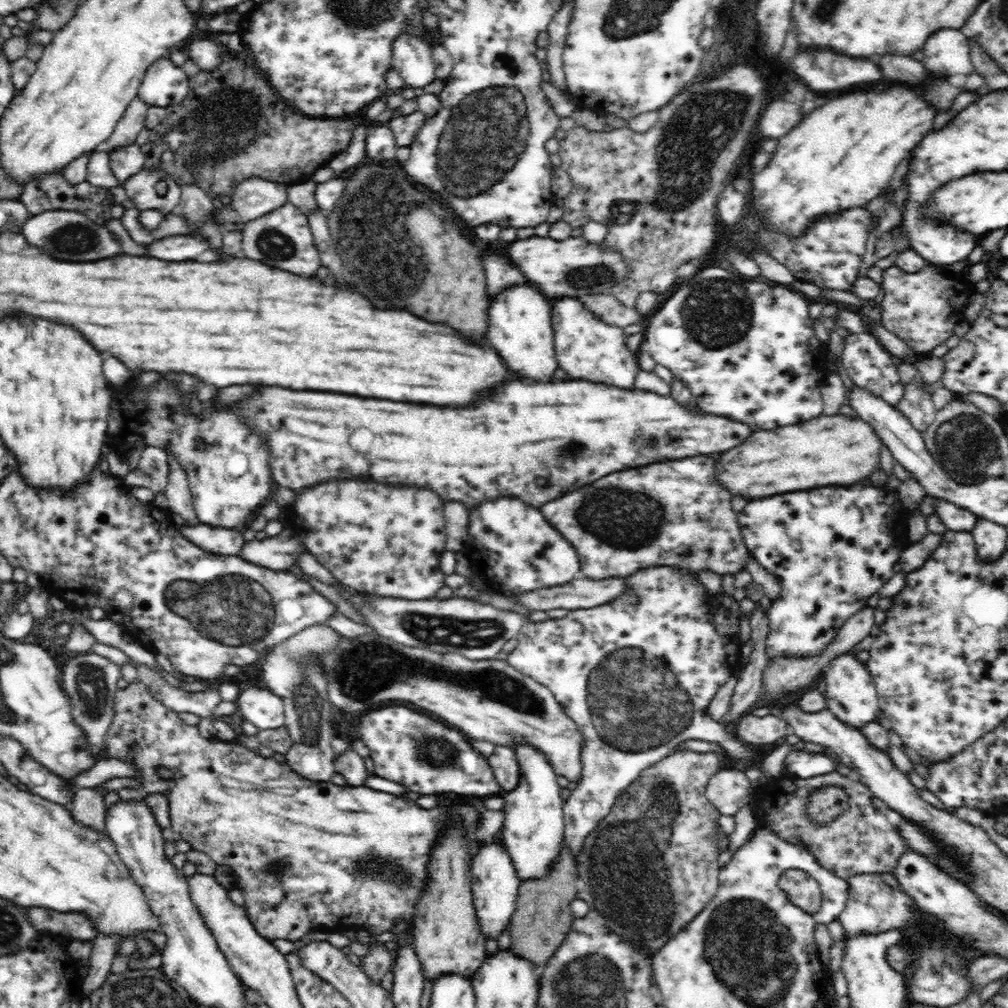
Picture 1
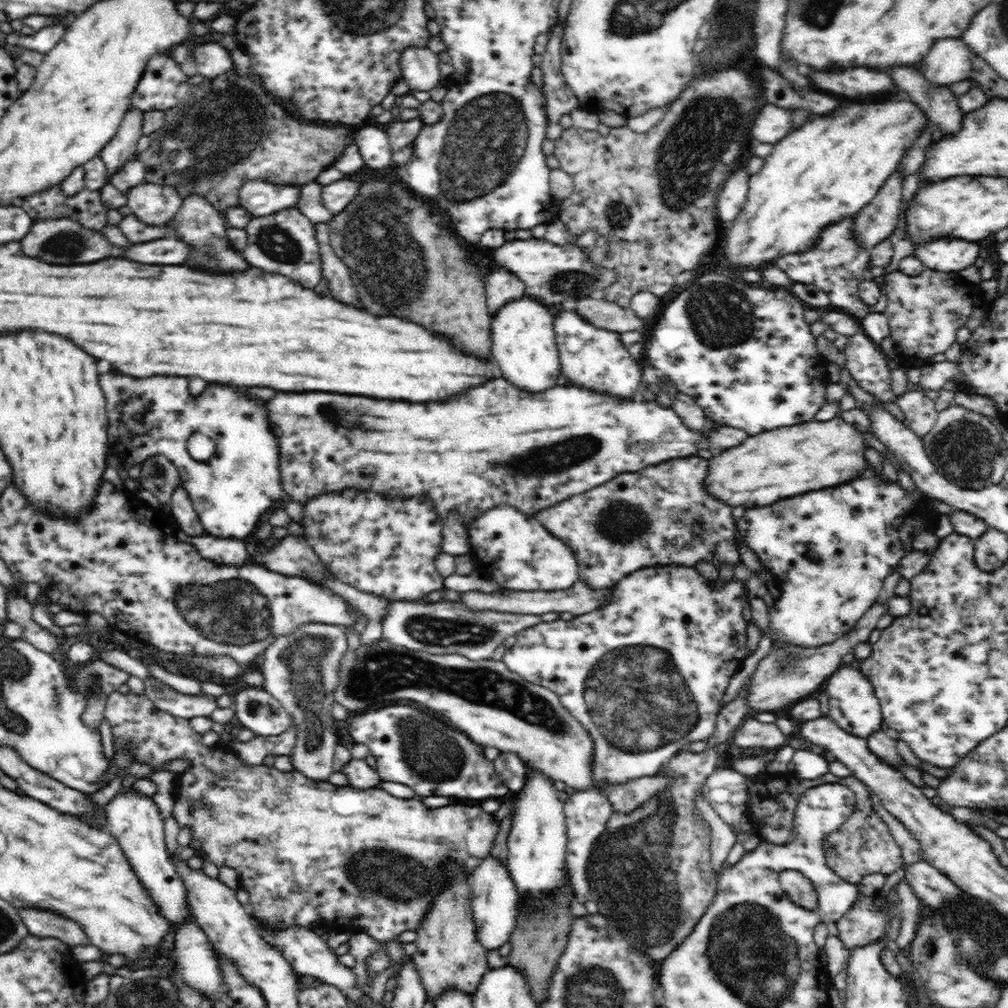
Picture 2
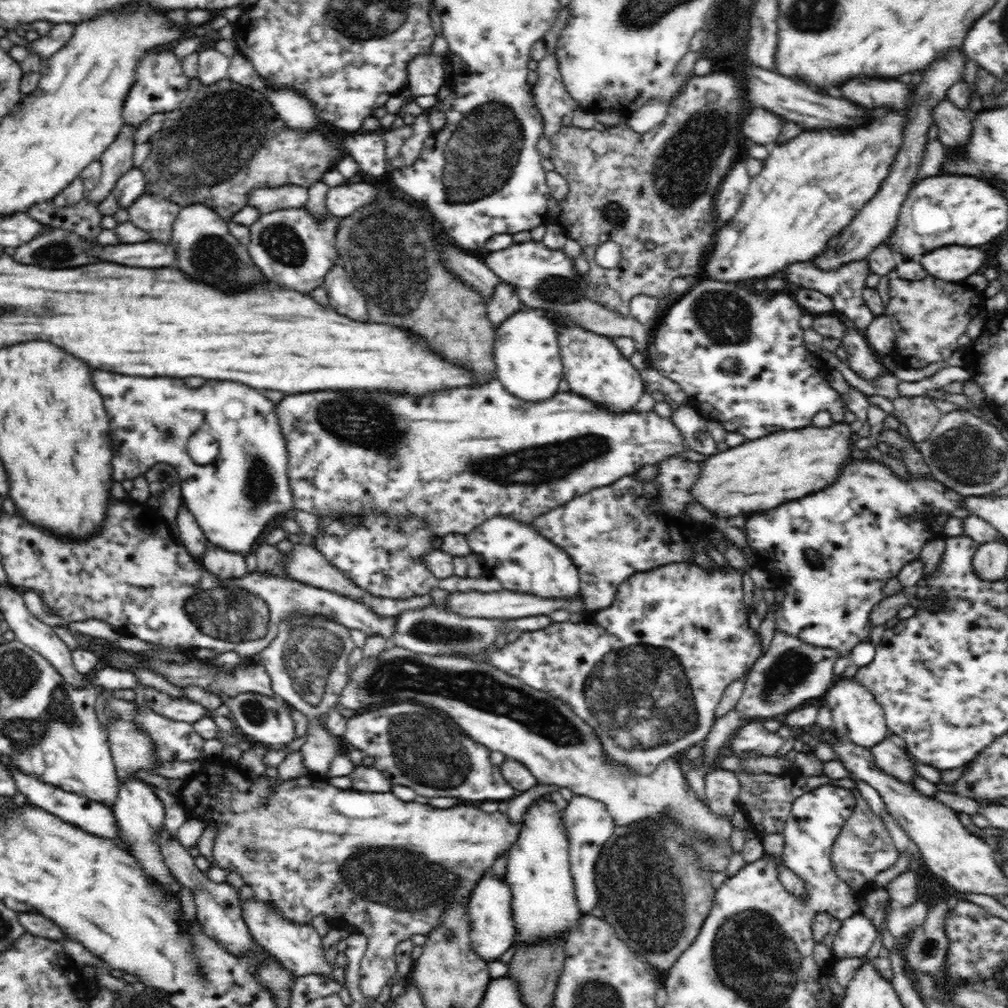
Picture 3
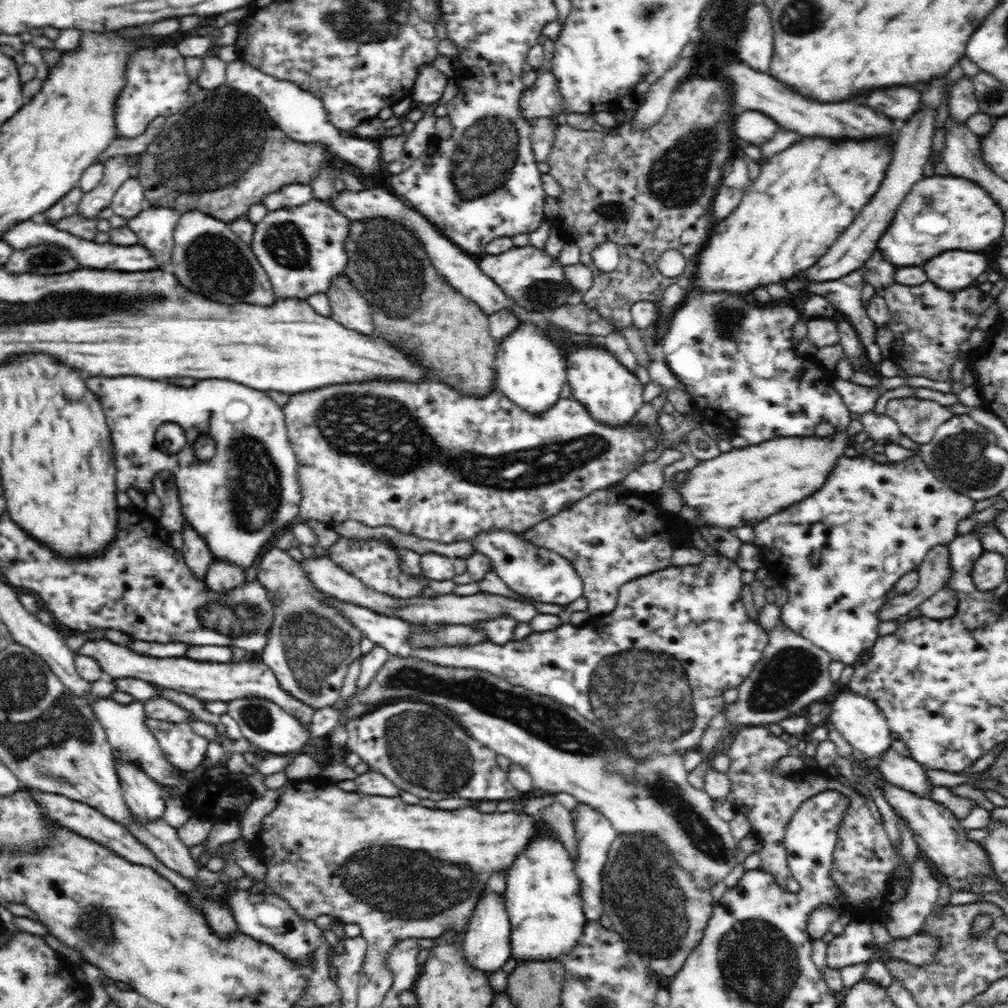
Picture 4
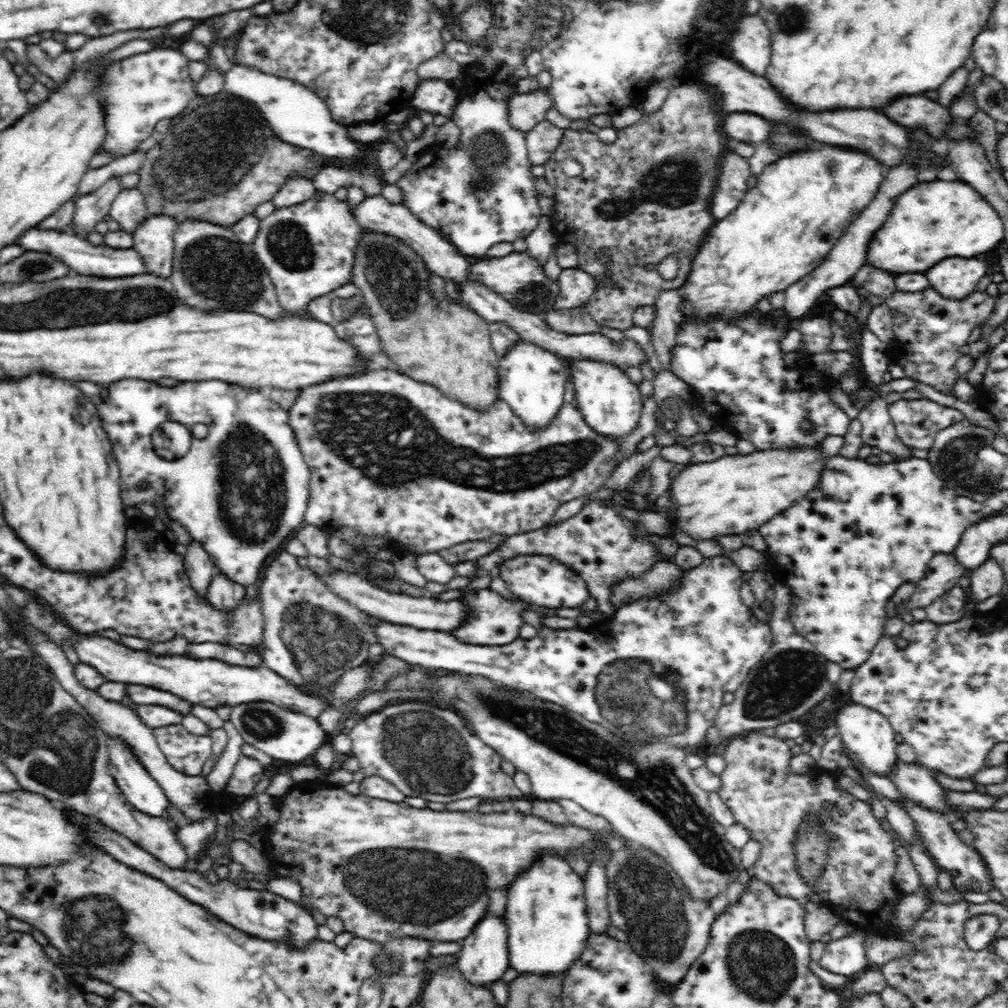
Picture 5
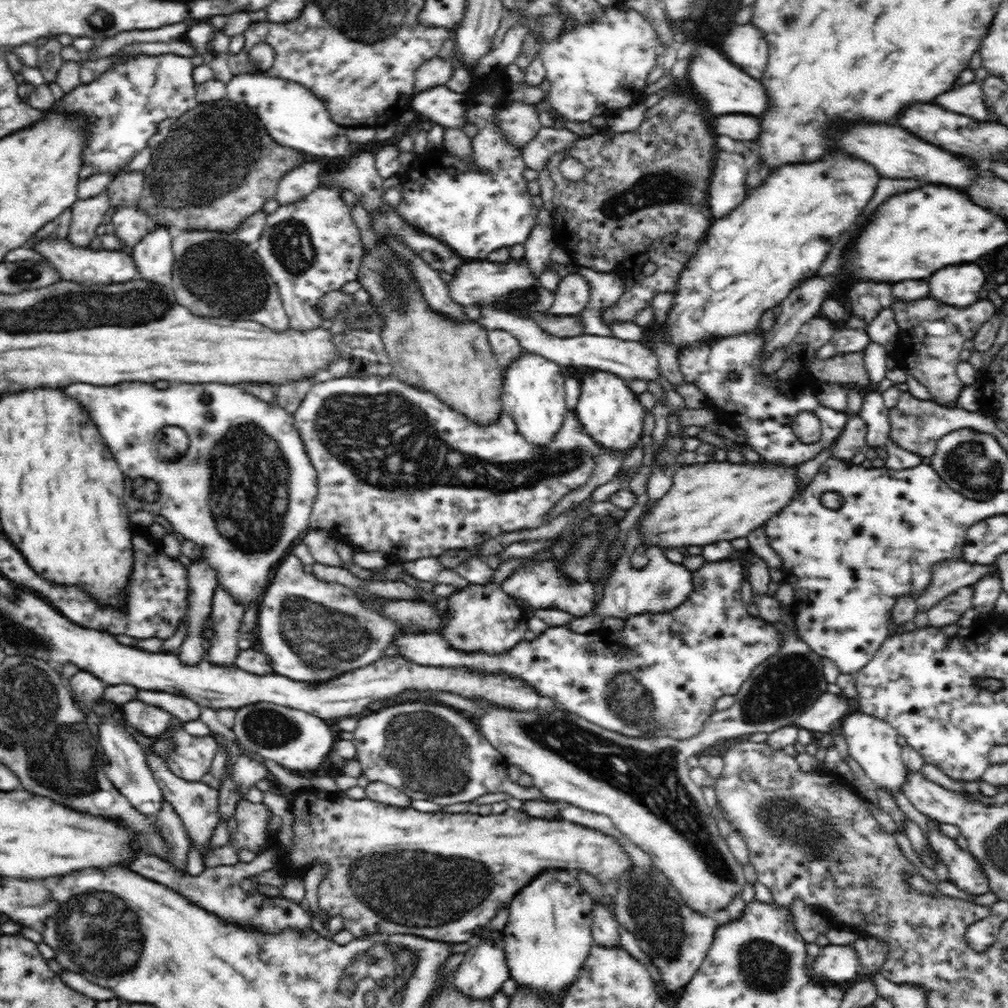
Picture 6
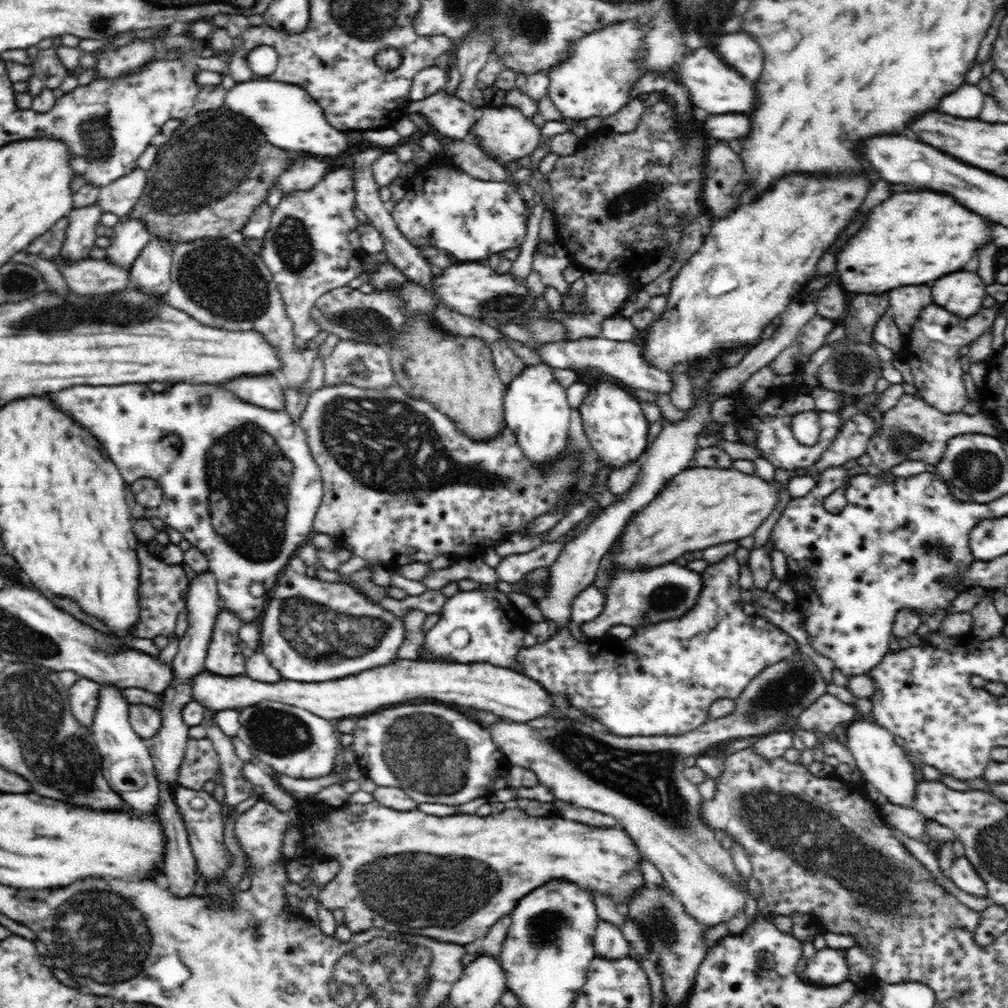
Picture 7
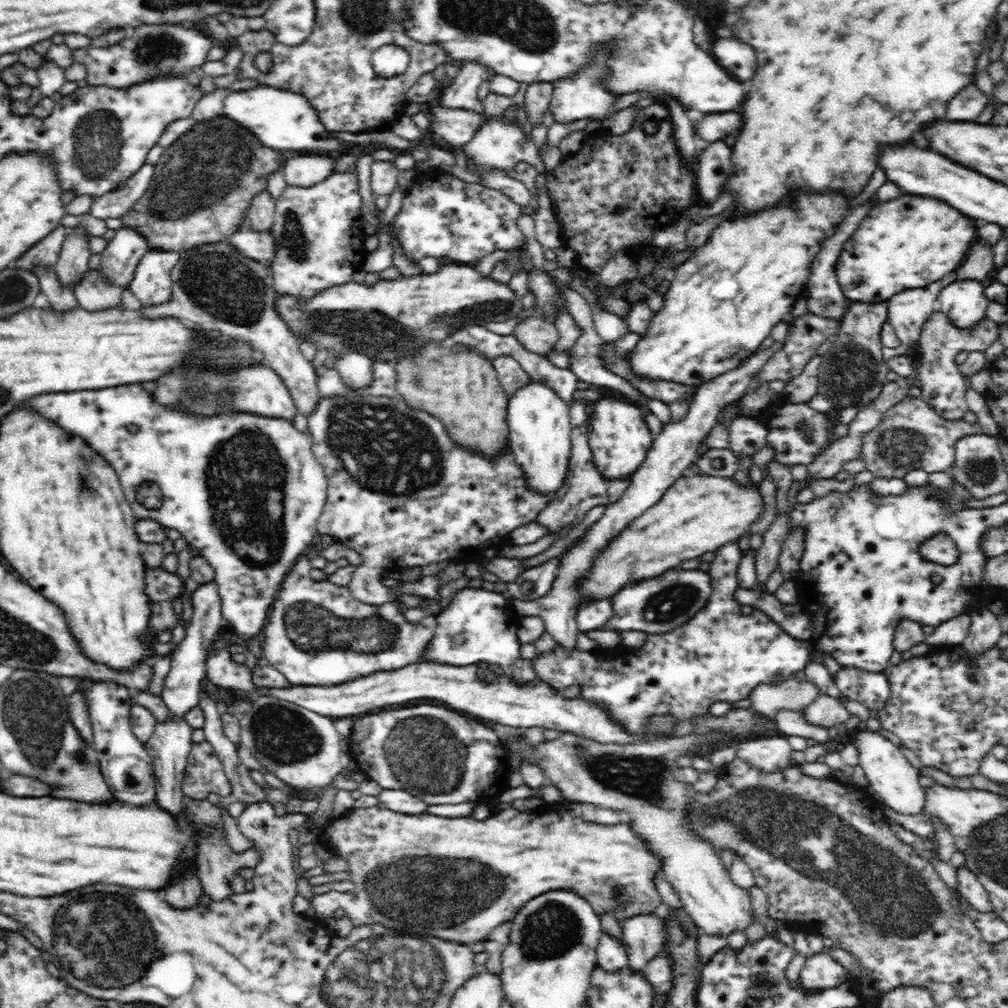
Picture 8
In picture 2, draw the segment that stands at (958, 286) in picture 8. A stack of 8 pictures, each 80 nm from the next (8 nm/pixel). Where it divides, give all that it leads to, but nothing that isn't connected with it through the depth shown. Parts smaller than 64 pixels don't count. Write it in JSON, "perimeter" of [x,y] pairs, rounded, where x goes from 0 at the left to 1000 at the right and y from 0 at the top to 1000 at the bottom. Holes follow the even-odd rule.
{"perimeter":[[[939,235],[938,237],[924,239],[923,241],[909,245],[907,254],[915,260],[918,266],[950,275],[954,268],[964,265],[968,257],[975,254],[975,252],[972,250],[970,241],[954,240],[952,237]]]}

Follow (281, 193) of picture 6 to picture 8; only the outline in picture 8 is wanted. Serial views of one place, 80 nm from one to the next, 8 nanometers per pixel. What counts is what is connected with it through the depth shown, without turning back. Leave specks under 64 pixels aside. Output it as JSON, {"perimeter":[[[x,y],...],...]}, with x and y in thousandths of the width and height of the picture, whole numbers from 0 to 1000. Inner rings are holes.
{"perimeter":[[[315,153],[296,154],[283,159],[280,172],[288,185],[312,185],[331,172],[332,159]]]}

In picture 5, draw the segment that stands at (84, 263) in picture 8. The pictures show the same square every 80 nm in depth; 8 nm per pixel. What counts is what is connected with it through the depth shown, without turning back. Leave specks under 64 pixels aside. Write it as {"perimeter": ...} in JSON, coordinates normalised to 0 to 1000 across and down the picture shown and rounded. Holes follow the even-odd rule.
{"perimeter":[[[111,175],[97,188],[75,197],[72,214],[73,227],[75,228],[71,232],[79,237],[86,237],[88,232],[94,230],[94,224],[103,219],[103,215],[109,211],[113,197],[119,189],[118,175]]]}

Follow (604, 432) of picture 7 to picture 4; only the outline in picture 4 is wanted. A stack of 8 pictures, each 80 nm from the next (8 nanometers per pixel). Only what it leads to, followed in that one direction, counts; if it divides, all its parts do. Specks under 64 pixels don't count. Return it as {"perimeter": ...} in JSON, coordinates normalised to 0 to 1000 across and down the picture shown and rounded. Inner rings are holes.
{"perimeter":[[[598,341],[595,344],[563,344],[560,353],[566,394],[578,401],[589,417],[605,425],[630,419],[631,409],[638,401],[639,383]]]}

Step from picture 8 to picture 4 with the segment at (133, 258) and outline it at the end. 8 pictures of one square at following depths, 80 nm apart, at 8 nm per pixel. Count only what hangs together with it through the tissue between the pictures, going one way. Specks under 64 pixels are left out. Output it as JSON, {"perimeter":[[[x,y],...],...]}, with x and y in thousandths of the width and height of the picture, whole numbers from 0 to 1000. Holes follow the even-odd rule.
{"perimeter":[[[137,176],[127,177],[111,197],[110,206],[113,213],[125,216],[126,219],[137,215],[144,208],[144,186]]]}

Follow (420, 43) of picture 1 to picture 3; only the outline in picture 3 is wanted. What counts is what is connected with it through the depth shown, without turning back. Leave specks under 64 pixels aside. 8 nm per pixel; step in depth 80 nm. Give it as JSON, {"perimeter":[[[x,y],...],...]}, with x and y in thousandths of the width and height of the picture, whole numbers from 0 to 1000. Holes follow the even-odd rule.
{"perimeter":[[[415,54],[405,62],[405,82],[409,97],[433,95],[435,89],[443,82],[444,73],[438,58],[429,54]]]}

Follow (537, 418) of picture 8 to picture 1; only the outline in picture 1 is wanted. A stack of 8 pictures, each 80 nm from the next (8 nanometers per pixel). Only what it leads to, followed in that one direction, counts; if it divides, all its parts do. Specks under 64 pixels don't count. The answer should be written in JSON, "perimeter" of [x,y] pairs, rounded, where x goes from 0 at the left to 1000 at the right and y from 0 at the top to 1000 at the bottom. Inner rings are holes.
{"perimeter":[[[512,282],[496,290],[484,304],[484,337],[486,343],[498,353],[506,369],[516,377],[546,379],[550,367],[555,365],[550,348],[547,316],[548,298],[542,296],[528,282]]]}

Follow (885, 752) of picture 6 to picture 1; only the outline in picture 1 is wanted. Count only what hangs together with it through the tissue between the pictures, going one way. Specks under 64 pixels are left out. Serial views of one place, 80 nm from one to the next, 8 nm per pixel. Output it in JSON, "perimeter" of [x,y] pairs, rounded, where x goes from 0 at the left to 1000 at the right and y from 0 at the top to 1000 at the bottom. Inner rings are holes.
{"perimeter":[[[839,647],[823,655],[823,661],[817,665],[816,674],[819,675],[818,690],[821,704],[833,716],[841,721],[855,723],[858,719],[872,713],[872,688],[863,666],[857,657],[851,656],[849,649]]]}

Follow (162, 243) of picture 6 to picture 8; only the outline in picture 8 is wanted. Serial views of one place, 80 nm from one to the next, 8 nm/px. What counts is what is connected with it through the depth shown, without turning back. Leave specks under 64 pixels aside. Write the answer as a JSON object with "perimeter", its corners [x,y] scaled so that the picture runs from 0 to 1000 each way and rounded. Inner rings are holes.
{"perimeter":[[[148,246],[139,258],[129,288],[140,304],[157,304],[169,298],[172,280],[170,271],[179,259],[178,251]]]}

